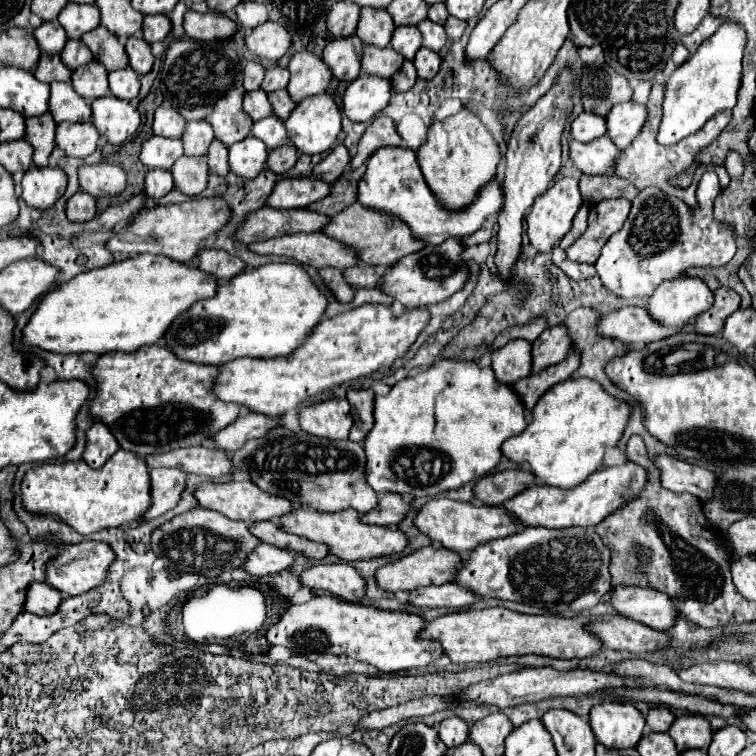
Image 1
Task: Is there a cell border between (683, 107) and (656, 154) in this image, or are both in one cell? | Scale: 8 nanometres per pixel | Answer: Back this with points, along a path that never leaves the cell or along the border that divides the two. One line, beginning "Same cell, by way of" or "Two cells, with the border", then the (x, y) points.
Two cells, with the border (665, 87), (663, 115), (657, 136), (659, 144), (673, 145), (679, 143), (682, 139), (697, 133), (709, 119)

